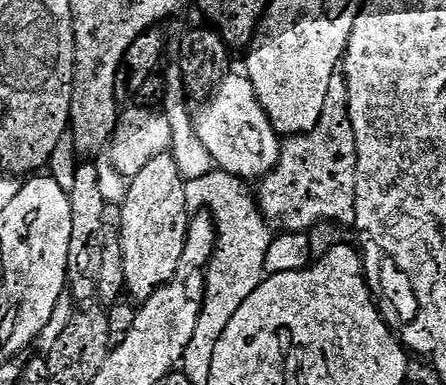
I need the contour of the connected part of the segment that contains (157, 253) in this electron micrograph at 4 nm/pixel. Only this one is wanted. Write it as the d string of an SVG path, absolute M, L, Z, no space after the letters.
M161 154L155 156L154 158L150 158L148 162L144 166L142 166L142 170L138 170L138 174L136 176L131 177L128 193L126 194L126 198L124 199L122 207L119 209L120 212L120 225L118 225L118 231L121 234L122 240L122 262L125 263L125 282L127 291L132 291L134 295L137 296L137 301L143 302L148 298L149 295L156 288L162 287L175 273L176 270L182 264L182 261L185 259L184 256L184 243L188 240L188 217L190 217L190 211L187 208L186 202L186 190L184 189L184 185L186 183L186 176L183 176L180 173L180 164L178 161L172 157L172 154Z

